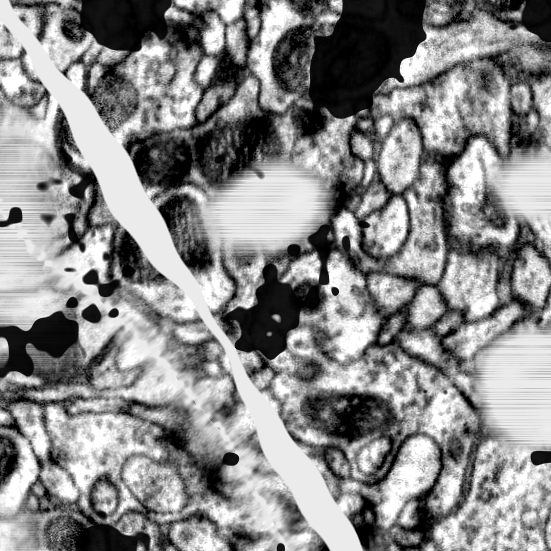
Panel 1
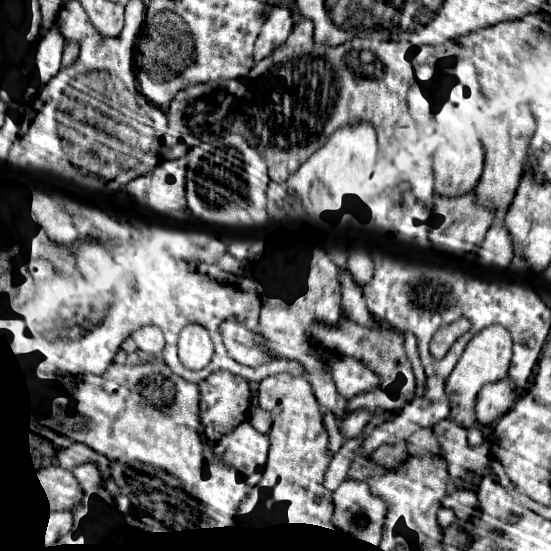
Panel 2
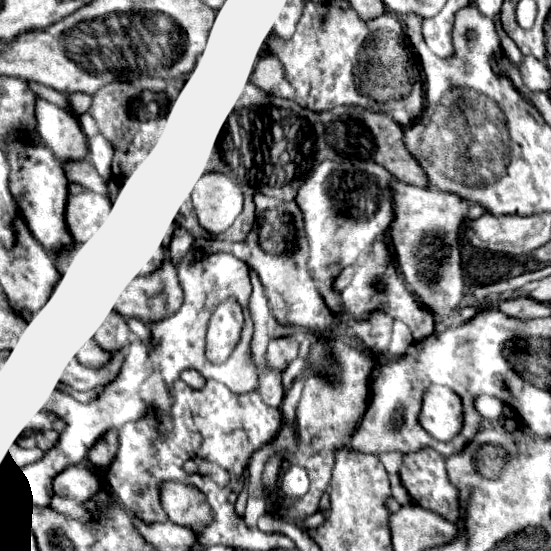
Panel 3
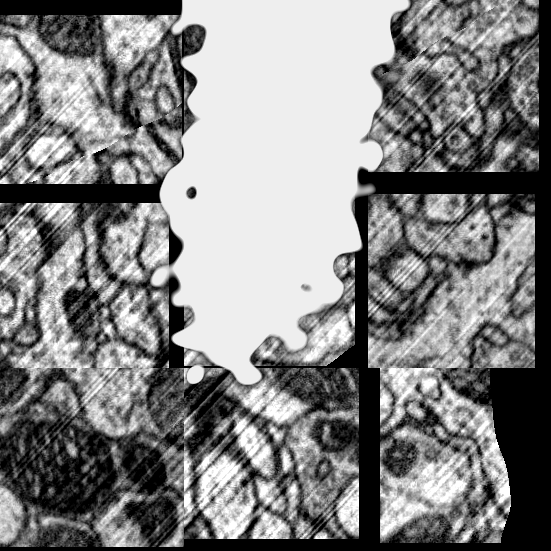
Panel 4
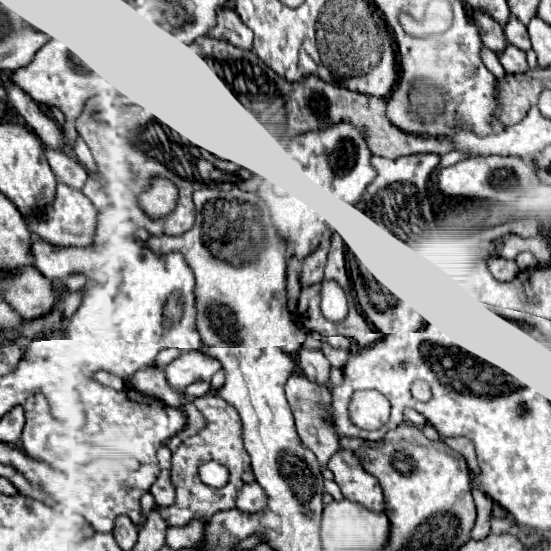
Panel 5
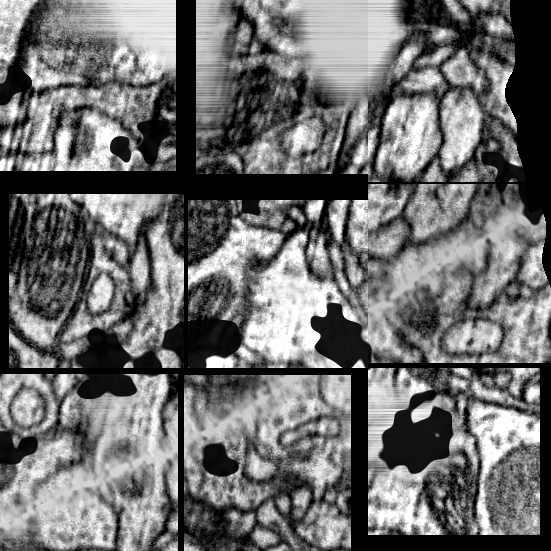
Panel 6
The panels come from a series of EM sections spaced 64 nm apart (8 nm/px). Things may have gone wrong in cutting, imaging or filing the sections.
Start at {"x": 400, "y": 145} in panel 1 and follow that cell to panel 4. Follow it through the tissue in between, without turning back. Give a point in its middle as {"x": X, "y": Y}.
{"x": 253, "y": 446}

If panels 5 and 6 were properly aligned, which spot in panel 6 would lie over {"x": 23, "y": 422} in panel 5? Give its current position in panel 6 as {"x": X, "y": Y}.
{"x": 395, "y": 381}

